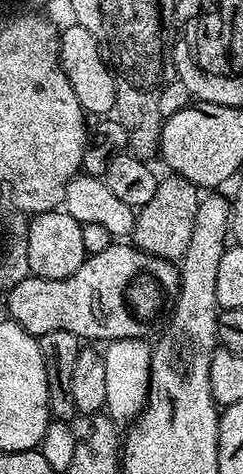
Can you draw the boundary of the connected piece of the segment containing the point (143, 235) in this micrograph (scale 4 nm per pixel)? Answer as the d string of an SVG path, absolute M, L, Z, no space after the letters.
M179 174L162 177L155 188L155 196L136 211L137 223L133 226L132 245L157 258L180 260L185 257L187 244L191 244L191 232L195 228L195 212L199 201L198 187Z

